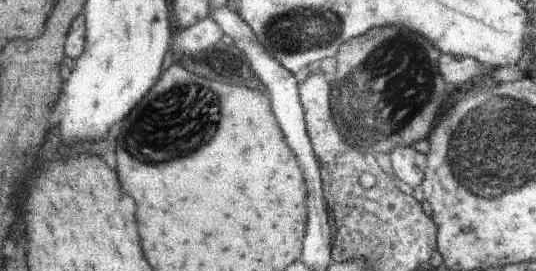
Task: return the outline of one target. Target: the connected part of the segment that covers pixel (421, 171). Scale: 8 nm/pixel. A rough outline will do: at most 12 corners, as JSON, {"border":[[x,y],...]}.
{"border":[[412,146],[390,153],[393,173],[410,187],[424,180],[427,157]]}

